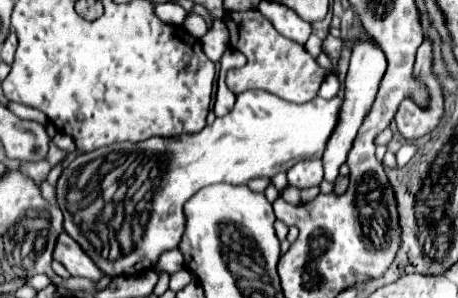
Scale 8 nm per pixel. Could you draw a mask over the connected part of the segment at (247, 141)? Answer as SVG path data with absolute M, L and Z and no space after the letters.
M247 90L237 96L235 108L223 116L215 118L213 124L205 126L197 134L185 134L179 138L149 138L145 140L137 152L143 156L149 156L157 162L157 176L159 184L155 192L151 194L151 206L147 212L147 222L143 228L143 234L135 248L117 258L107 260L101 254L91 254L91 242L75 232L75 226L71 226L71 216L65 208L65 194L67 194L67 178L83 164L105 156L105 150L95 150L87 154L79 154L59 176L57 182L57 204L63 210L65 216L65 230L69 236L75 238L75 242L89 254L89 258L103 270L107 276L131 276L145 270L151 270L157 264L157 258L163 250L171 250L179 244L183 230L185 230L185 212L183 204L199 192L203 186L211 184L247 184L251 178L273 178L277 172L287 172L293 164L297 164L303 158L311 158L317 154L317 158L323 156L325 144L337 124L341 98L335 96L331 100L313 98L305 104L293 104L287 100L281 100L269 92L263 90Z

